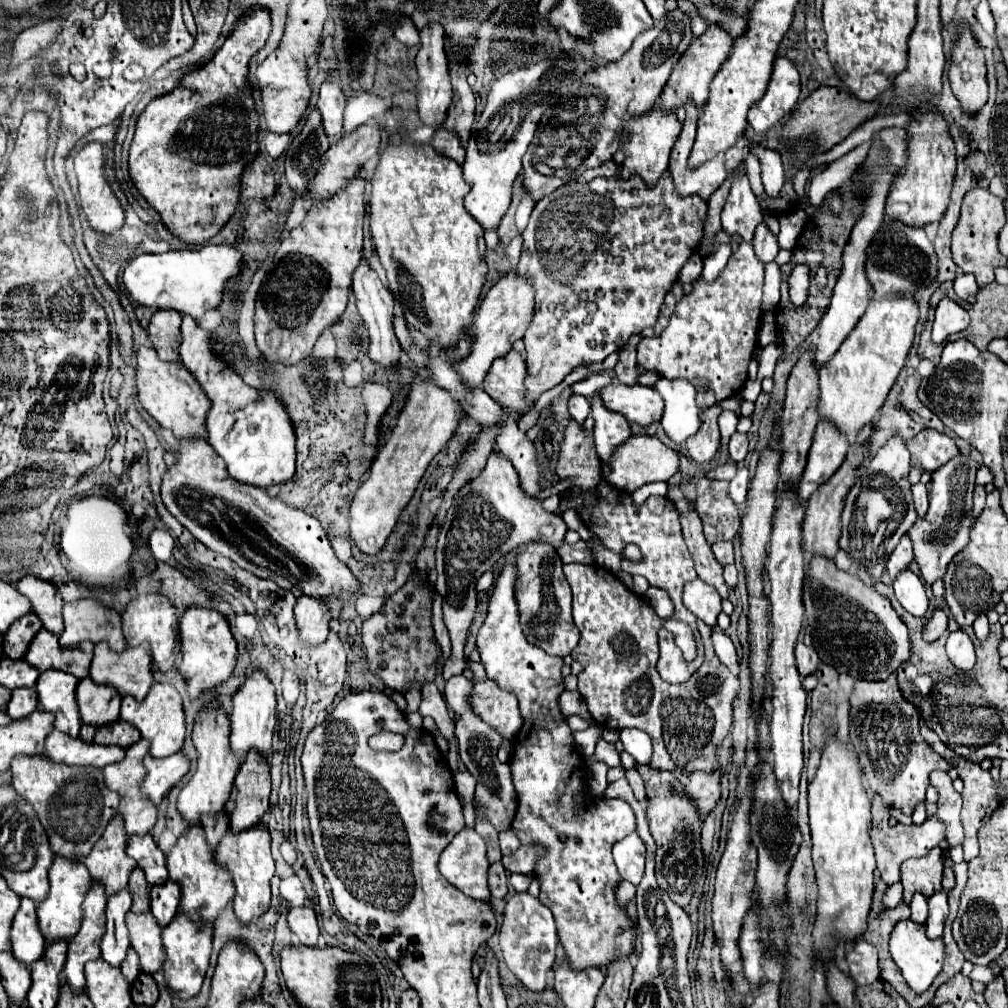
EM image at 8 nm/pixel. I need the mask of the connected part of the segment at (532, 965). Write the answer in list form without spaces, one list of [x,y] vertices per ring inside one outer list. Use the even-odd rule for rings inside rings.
[[[514,893],[504,909],[504,923],[500,927],[500,945],[508,969],[518,977],[518,981],[530,991],[546,989],[546,973],[554,967],[558,935],[552,911],[546,909],[536,897],[528,893]]]

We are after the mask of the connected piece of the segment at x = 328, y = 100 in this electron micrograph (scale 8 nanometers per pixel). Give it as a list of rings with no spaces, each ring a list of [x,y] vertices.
[[[332,71],[334,83],[326,81],[320,89],[320,99],[318,99],[318,113],[322,117],[322,127],[324,133],[328,137],[340,135],[344,131],[344,105],[346,105],[346,97],[342,95],[340,83],[338,83],[338,73]]]

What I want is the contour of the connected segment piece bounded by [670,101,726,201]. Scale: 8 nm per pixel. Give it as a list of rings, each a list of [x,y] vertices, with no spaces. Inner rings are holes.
[[[688,101],[684,129],[682,129],[676,145],[672,147],[672,155],[670,155],[670,175],[672,175],[674,185],[678,187],[680,195],[702,195],[702,199],[708,201],[708,197],[726,179],[726,167],[724,167],[724,155],[716,155],[714,159],[710,159],[698,167],[690,167],[688,157],[690,157],[690,149],[694,145],[696,119],[698,119],[698,107],[692,101]]]

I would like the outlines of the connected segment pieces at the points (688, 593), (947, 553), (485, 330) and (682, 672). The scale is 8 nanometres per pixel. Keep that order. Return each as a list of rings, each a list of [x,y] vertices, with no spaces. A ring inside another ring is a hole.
[[[694,579],[684,585],[682,599],[698,619],[702,619],[710,627],[716,627],[716,617],[722,611],[722,599],[712,585],[704,583],[702,579]]]
[[[956,455],[954,459],[950,459],[950,463],[936,469],[930,483],[926,485],[930,509],[926,513],[926,519],[918,519],[918,523],[914,523],[908,531],[914,543],[914,559],[918,561],[926,583],[934,583],[938,577],[942,577],[952,557],[968,543],[968,533],[974,523],[974,519],[970,519],[970,507],[978,467],[980,463],[972,455]]]
[[[516,269],[508,271],[502,279],[496,281],[496,285],[486,293],[480,309],[474,313],[474,323],[472,323],[472,351],[466,359],[452,363],[452,367],[460,373],[460,377],[476,387],[482,383],[486,371],[490,369],[492,361],[496,357],[506,355],[512,349],[512,343],[520,339],[532,319],[534,313],[534,287],[528,277],[518,275]]]
[[[665,629],[658,631],[660,657],[657,670],[664,681],[671,684],[686,682],[699,669],[704,661],[704,647],[698,629],[694,631],[698,646],[696,661],[686,662],[681,650],[674,643],[674,636]]]

